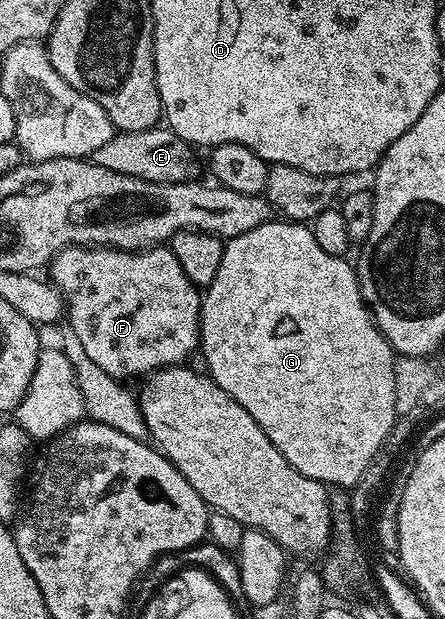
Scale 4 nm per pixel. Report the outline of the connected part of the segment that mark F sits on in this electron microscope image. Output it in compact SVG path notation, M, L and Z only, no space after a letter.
M73 246L63 248L57 256L52 257L50 269L52 268L51 283L55 285L57 291L63 297L66 309L66 324L77 334L82 342L83 349L86 350L87 357L100 366L106 374L121 382L128 382L131 376L143 378L151 373L161 370L172 370L180 364L193 351L197 351L200 342L200 302L202 299L201 289L197 288L190 278L186 278L186 270L174 258L171 247L157 246L155 248L145 248L139 252L124 252L120 248L98 248L95 246Z

